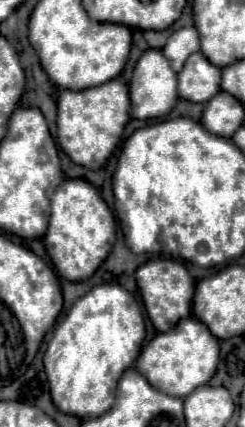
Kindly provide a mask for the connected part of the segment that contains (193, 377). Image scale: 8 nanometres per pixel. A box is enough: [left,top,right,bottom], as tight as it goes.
[137,316,219,398]

